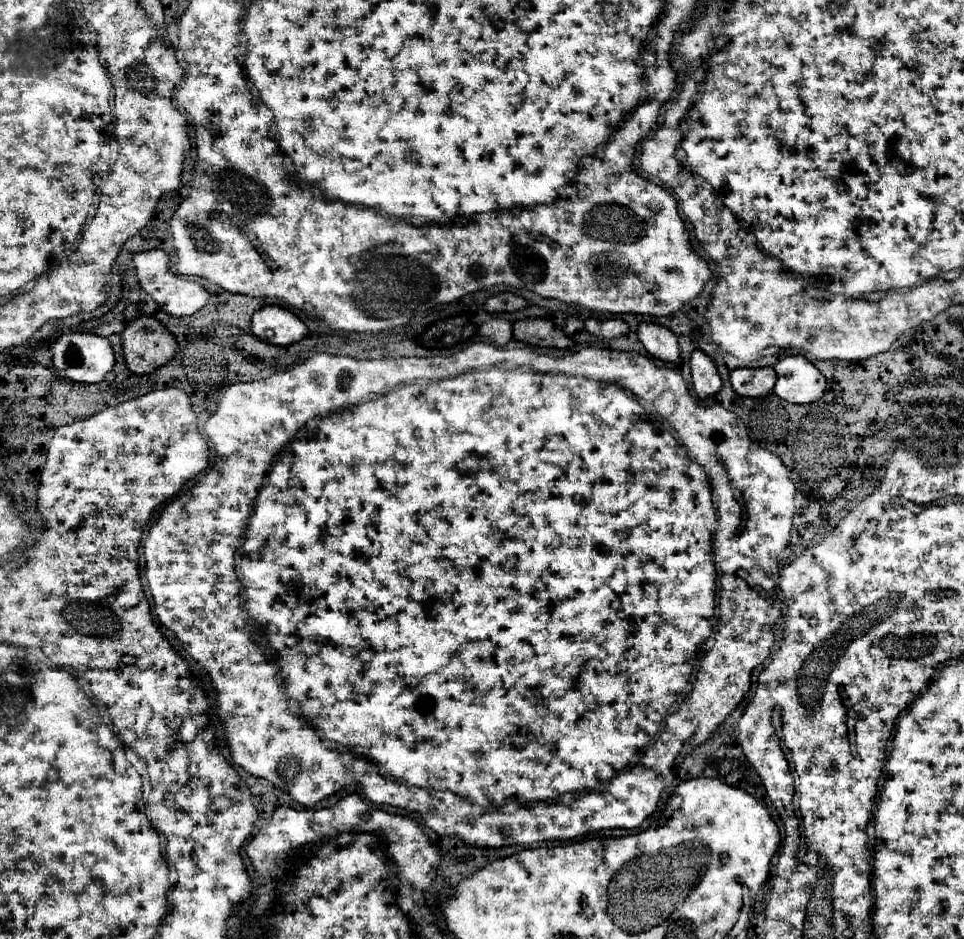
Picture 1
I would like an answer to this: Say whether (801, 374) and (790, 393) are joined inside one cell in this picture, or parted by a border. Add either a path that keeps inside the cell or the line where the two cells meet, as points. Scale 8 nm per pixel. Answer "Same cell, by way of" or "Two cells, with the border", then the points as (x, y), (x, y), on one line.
Same cell, by way of (794, 384)

